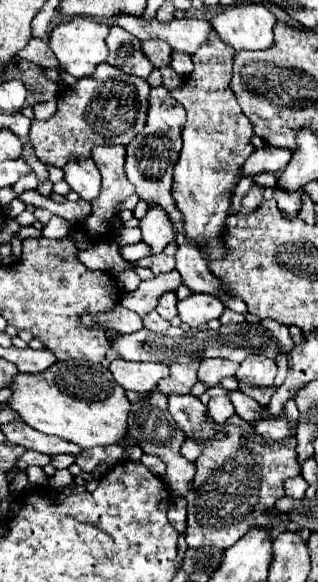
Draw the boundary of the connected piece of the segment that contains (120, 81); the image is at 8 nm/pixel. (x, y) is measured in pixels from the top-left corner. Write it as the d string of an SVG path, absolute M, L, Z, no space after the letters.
M102 62L90 78L78 80L58 96L58 112L44 122L34 120L30 142L40 162L64 168L70 160L90 158L96 146L122 144L128 146L146 126L150 84L144 78L124 74L122 70Z

